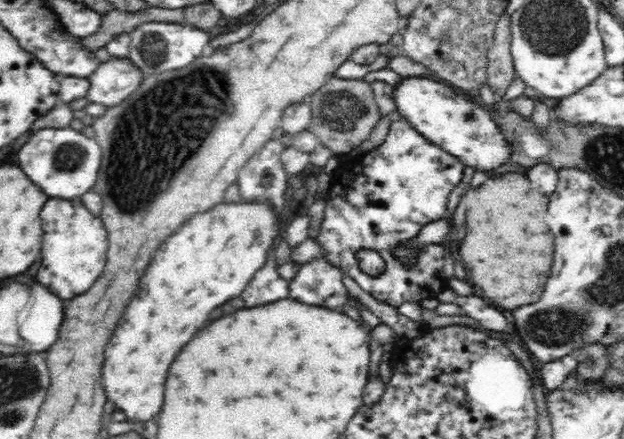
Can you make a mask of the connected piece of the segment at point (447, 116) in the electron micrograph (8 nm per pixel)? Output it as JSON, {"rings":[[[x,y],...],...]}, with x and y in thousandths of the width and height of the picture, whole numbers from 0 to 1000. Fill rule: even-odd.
{"rings":[[[647,175],[631,196],[627,226],[633,235],[633,251],[641,271],[651,276],[663,298],[673,303],[689,326],[737,360],[742,376],[787,394],[790,385],[816,369],[814,358],[821,337],[811,323],[814,310],[803,301],[801,287],[788,271],[785,255],[777,251],[777,241],[758,235],[742,216],[732,216],[729,203],[713,189],[681,175]]]}

